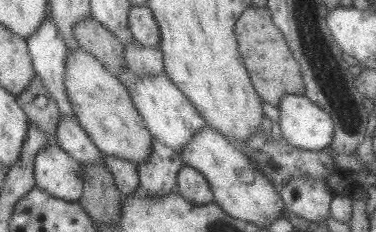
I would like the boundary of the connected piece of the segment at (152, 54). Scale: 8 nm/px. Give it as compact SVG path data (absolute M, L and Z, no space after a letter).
M139 41L127 48L127 60L129 68L136 74L145 75L165 75L167 68L165 65L165 53L157 46L142 45Z

